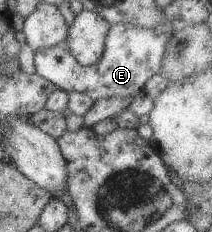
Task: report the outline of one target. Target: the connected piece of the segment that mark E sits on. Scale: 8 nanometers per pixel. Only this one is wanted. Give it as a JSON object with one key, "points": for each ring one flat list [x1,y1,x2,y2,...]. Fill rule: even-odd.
{"points":[[169,21,155,28,112,25,105,41,105,50,100,61,93,66,83,66,72,56,66,45,36,51,34,57,36,73,51,81,65,92,85,93,94,101,109,97,140,96,145,83,162,69,168,42,176,30]]}

